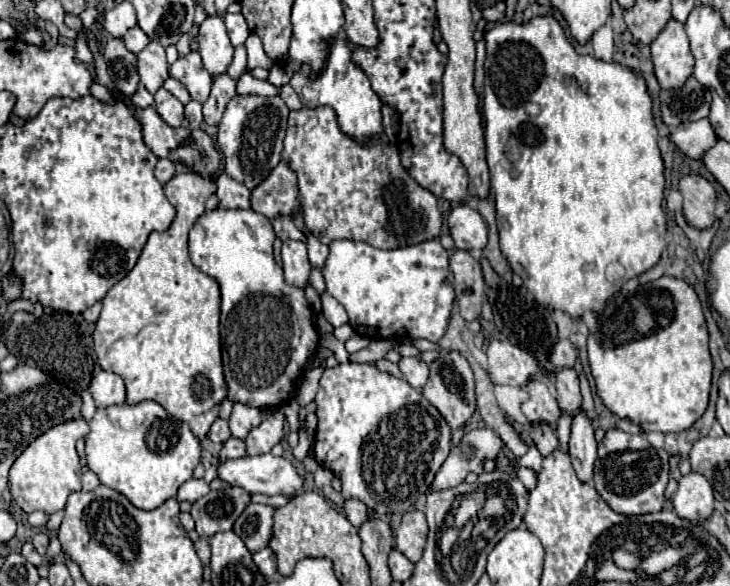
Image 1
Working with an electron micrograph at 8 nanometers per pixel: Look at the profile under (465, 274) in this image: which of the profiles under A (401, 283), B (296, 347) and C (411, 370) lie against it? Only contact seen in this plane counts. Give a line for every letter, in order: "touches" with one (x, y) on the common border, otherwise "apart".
A: touches (448, 262)
B: apart
C: apart

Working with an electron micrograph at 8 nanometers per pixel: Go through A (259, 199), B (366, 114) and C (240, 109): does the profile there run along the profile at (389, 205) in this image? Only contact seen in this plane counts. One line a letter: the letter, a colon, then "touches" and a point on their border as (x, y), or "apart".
A: touches (296, 180)
B: touches (339, 126)
C: touches (284, 135)

